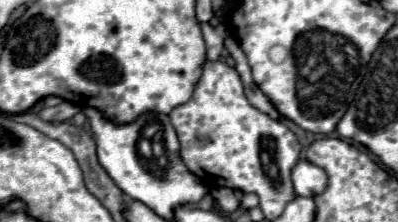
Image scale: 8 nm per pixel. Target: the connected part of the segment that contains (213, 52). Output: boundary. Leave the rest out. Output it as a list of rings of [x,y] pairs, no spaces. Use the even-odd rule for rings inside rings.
[[[209,23],[201,25],[203,31],[203,39],[205,39],[205,49],[207,49],[207,59],[209,61],[217,61],[221,51],[223,51],[223,39],[227,37],[227,29],[221,25],[217,29],[213,29]]]

